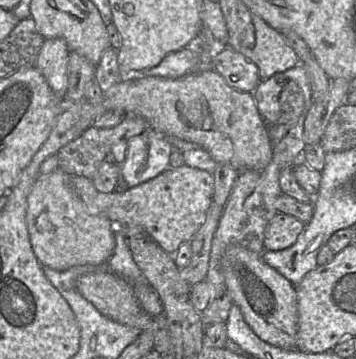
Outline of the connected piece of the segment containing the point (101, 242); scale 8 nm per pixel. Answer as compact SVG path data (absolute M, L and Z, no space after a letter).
M59 168L49 174L39 174L28 196L26 223L32 249L42 265L57 271L74 266L99 265L108 262L115 248L114 224L105 217L92 214L82 200L69 188L68 177Z

